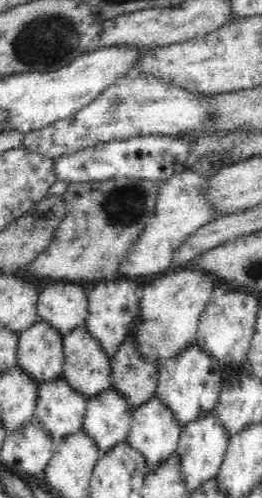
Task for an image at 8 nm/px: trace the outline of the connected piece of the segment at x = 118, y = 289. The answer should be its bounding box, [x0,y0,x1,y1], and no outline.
[86,278,140,359]

